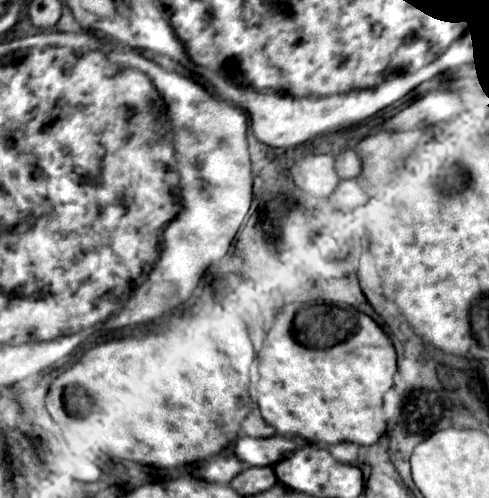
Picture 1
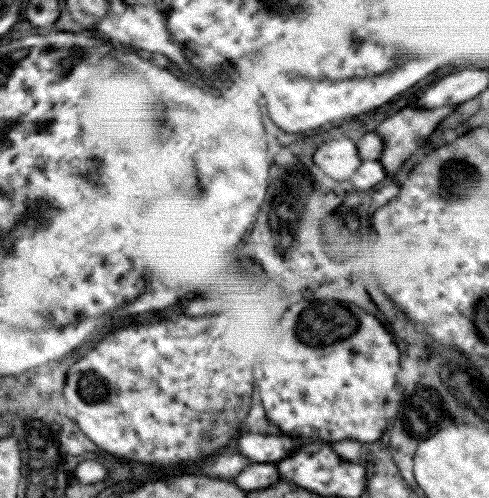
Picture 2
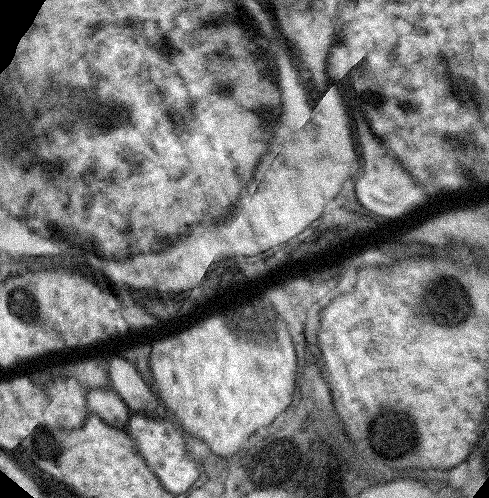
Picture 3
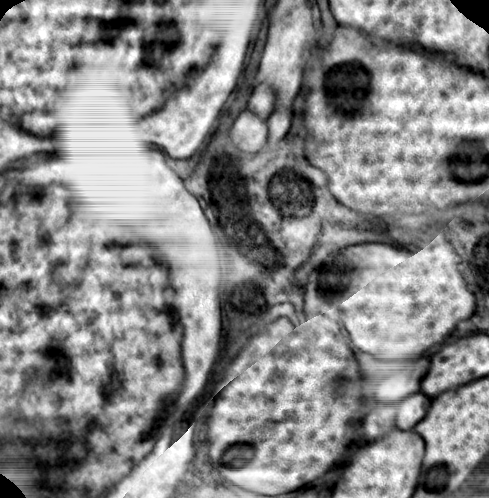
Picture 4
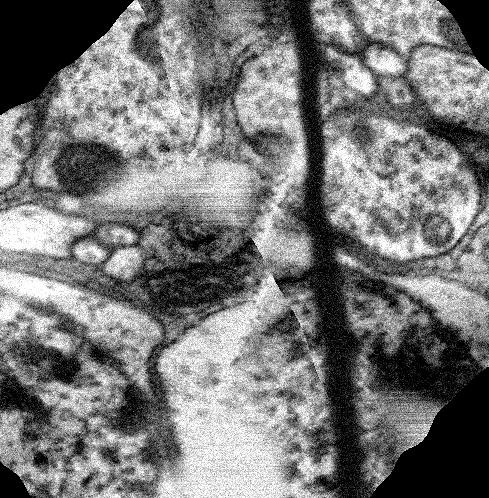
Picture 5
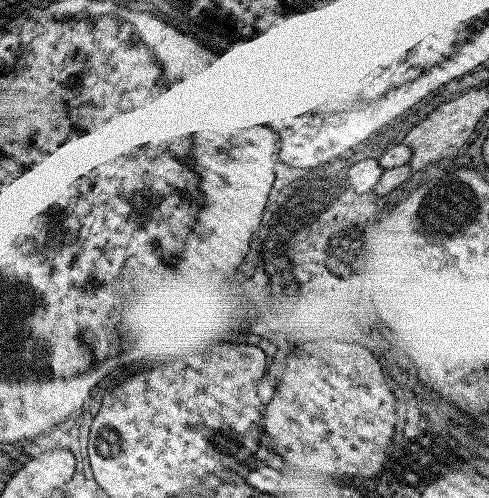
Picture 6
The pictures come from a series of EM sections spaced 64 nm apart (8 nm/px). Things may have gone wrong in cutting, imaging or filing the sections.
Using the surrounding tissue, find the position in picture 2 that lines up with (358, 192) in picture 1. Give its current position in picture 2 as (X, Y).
(372, 175)

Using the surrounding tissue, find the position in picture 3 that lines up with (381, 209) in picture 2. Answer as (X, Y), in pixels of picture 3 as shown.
(367, 267)

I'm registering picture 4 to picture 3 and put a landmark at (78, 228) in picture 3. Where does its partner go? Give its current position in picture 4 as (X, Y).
(150, 410)

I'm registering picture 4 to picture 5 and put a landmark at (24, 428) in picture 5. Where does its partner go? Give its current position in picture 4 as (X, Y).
(93, 15)

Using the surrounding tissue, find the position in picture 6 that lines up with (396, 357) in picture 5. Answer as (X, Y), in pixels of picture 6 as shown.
(30, 318)

